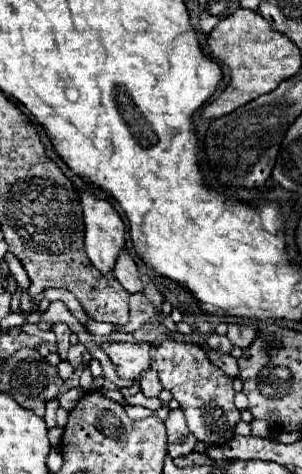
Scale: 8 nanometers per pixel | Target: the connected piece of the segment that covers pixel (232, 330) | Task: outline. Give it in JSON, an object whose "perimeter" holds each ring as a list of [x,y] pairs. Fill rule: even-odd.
{"perimeter":[[[228,324],[226,336],[232,342],[232,346],[246,350],[256,340],[256,330],[252,326],[244,326],[244,324]]]}

